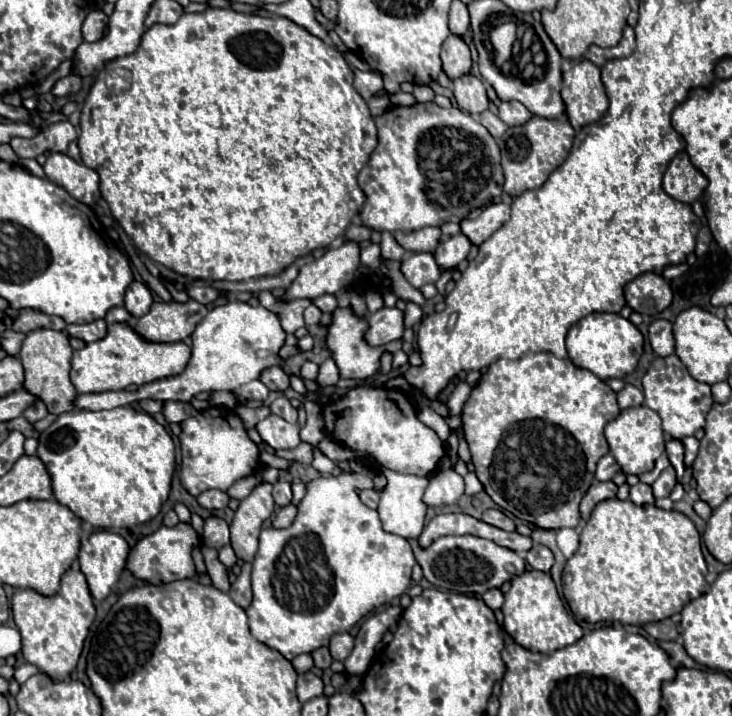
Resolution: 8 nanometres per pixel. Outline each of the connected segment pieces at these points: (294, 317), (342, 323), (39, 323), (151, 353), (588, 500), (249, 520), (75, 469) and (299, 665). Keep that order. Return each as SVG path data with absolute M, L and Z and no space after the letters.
M260 292L258 294L258 304L268 308L270 312L278 314L282 328L286 334L294 334L298 328L304 326L304 318L302 312L312 304L310 300L292 300L292 302L282 302L276 296L272 296L270 292Z
M350 306L346 308L336 308L332 312L332 320L326 328L326 348L332 356L332 360L338 366L340 378L352 378L352 380L366 380L372 378L378 370L380 370L380 358L384 352L394 354L396 350L400 350L400 342L392 342L392 344L384 344L384 346L370 346L364 340L364 334L368 330L368 320L364 316L354 314L354 310Z
M30 308L20 310L18 318L12 322L12 330L16 330L16 332L28 334L36 328L50 328L50 330L60 330L62 332L66 328L66 322L58 316L48 316L48 314L30 310Z
M112 324L106 338L86 344L74 352L70 380L80 394L124 390L130 384L142 386L160 378L180 374L190 360L190 348L184 342L154 344L140 338L130 324Z
M594 482L586 496L582 498L582 504L580 504L580 512L582 512L582 520L588 520L590 518L590 512L594 510L594 506L602 500L608 500L608 498L616 498L616 492L618 492L618 486L614 482Z
M262 482L256 486L248 498L244 498L234 512L234 520L230 524L230 538L236 556L244 562L252 562L258 550L258 536L266 518L274 512L272 486Z
M122 406L112 410L64 412L38 436L36 456L48 468L54 498L94 528L132 528L152 520L168 500L174 476L174 442L150 414Z
M300 654L300 656L296 656L296 658L292 660L292 666L294 666L294 670L296 670L298 674L304 674L304 672L308 672L308 670L314 666L314 660L312 660L310 654Z

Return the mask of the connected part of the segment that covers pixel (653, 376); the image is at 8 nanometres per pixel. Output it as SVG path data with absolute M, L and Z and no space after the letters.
M676 354L666 356L666 358L654 358L642 382L644 382L646 406L652 408L654 412L658 412L666 434L680 440L686 436L694 436L696 430L704 428L704 418L714 404L710 386L694 380Z

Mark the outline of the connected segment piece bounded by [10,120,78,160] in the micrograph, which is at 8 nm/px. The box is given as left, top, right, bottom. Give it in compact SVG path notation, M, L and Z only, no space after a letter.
M62 120L46 126L36 138L30 138L30 140L12 138L10 146L14 148L16 156L24 160L24 158L36 158L38 154L44 154L44 152L66 152L68 144L76 140L76 136L78 136L76 128L68 120Z

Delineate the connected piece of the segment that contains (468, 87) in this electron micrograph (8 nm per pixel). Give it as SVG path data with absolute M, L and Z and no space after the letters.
M464 74L452 82L452 92L462 110L476 116L488 108L484 82L472 74Z

